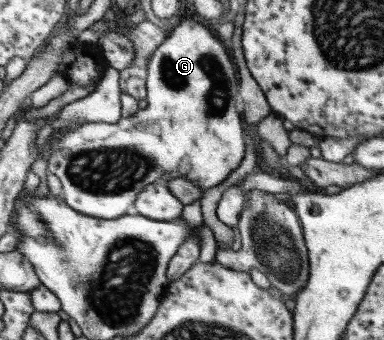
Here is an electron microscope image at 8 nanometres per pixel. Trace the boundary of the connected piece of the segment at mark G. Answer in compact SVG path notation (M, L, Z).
M184 19L183 21L181 21L180 24L173 29L171 35L167 37L167 41L165 41L163 45L159 47L159 50L156 50L155 57L151 58L149 64L147 89L148 89L148 98L147 98L148 105L146 106L145 109L138 110L137 113L135 113L131 117L125 117L116 124L110 124L108 122L100 122L100 121L84 123L83 125L78 125L74 129L70 129L69 131L64 131L57 139L51 140L51 157L49 158L47 172L52 172L53 174L58 175L61 178L61 182L63 184L63 194L64 194L63 200L66 201L70 206L72 206L74 210L87 214L88 216L91 217L105 217L110 219L123 217L125 214L134 211L135 202L136 199L139 197L140 193L143 193L144 190L146 190L148 186L154 184L154 182L159 182L159 183L162 182L163 180L162 175L165 172L171 174L171 180L180 177L187 178L188 180L192 180L192 182L195 182L196 186L198 186L198 188L202 188L202 192L204 192L205 190L214 188L214 186L217 187L222 181L226 180L226 178L228 178L228 176L232 174L232 170L236 170L236 168L240 166L240 162L244 160L244 154L246 154L246 142L244 142L244 118L241 107L244 100L241 97L241 81L240 81L239 67L235 64L235 55L233 55L233 51L231 51L229 44L220 40L220 37L216 33L212 32L210 28L206 28L204 24L201 24L196 20Z

